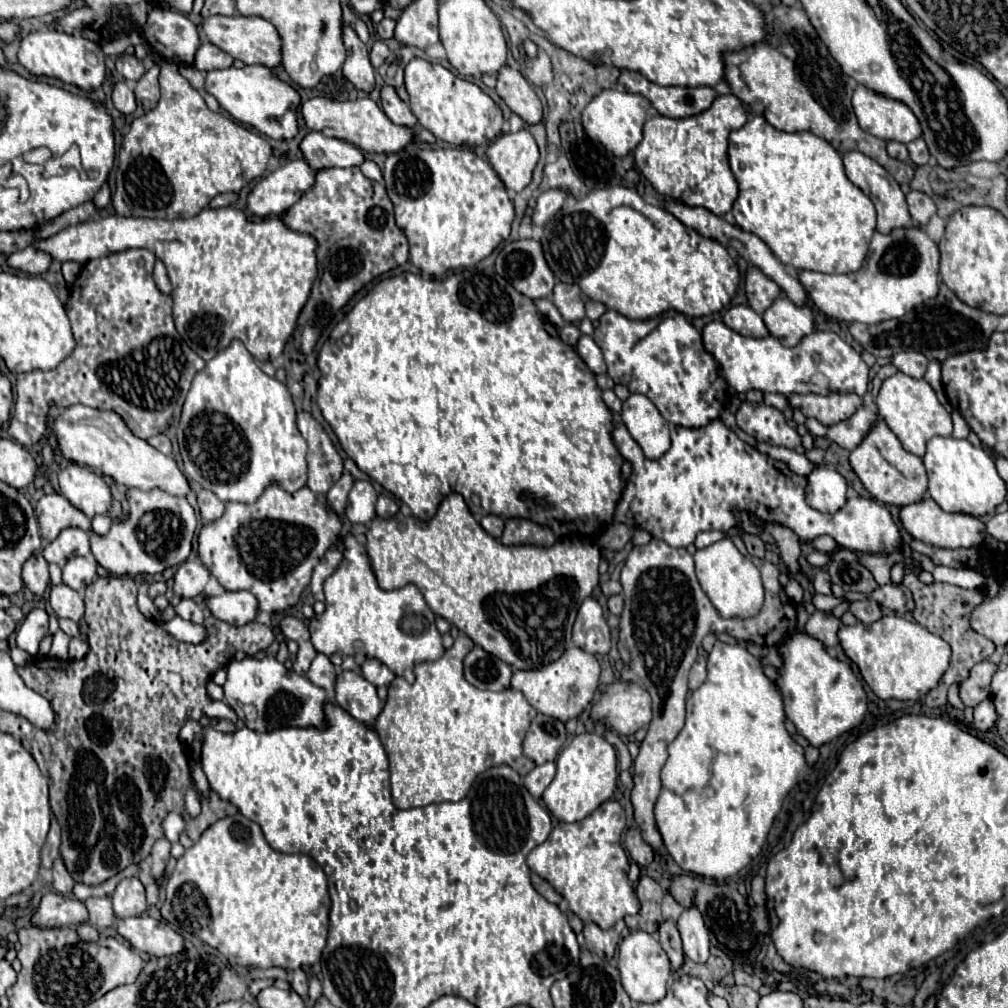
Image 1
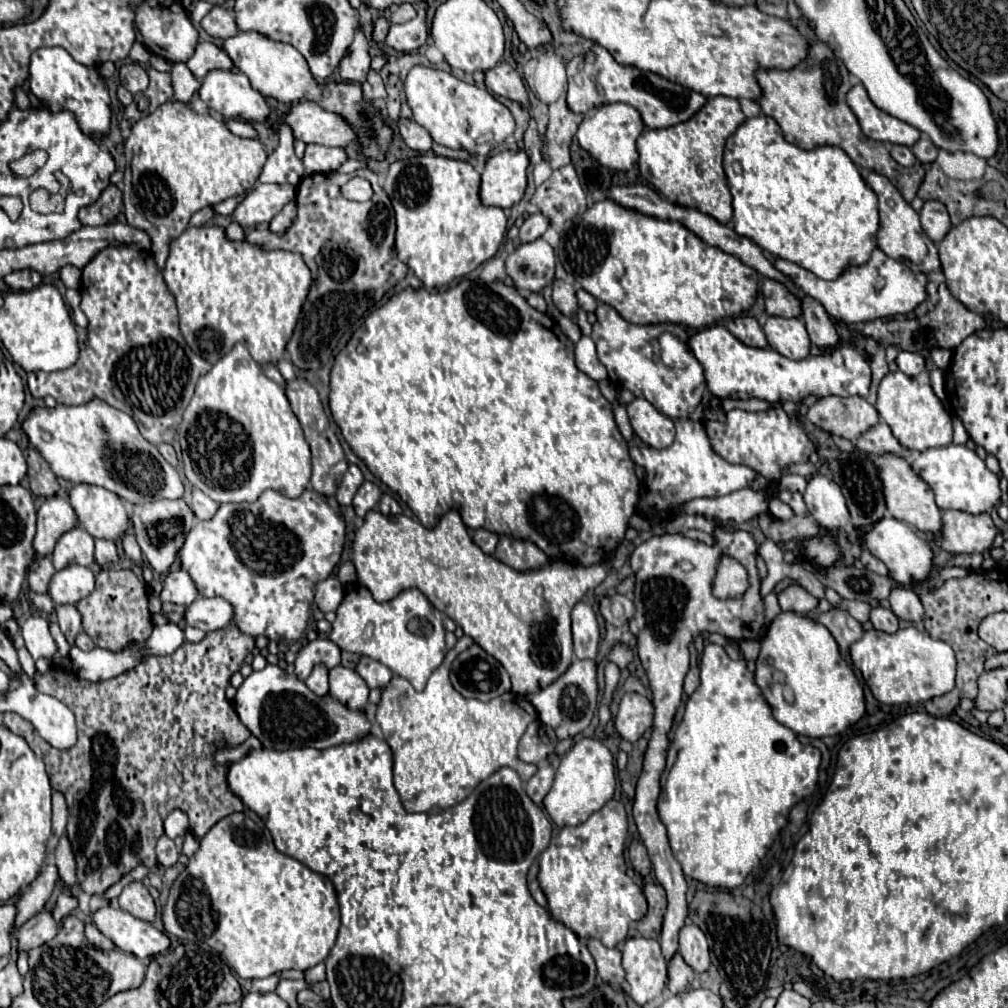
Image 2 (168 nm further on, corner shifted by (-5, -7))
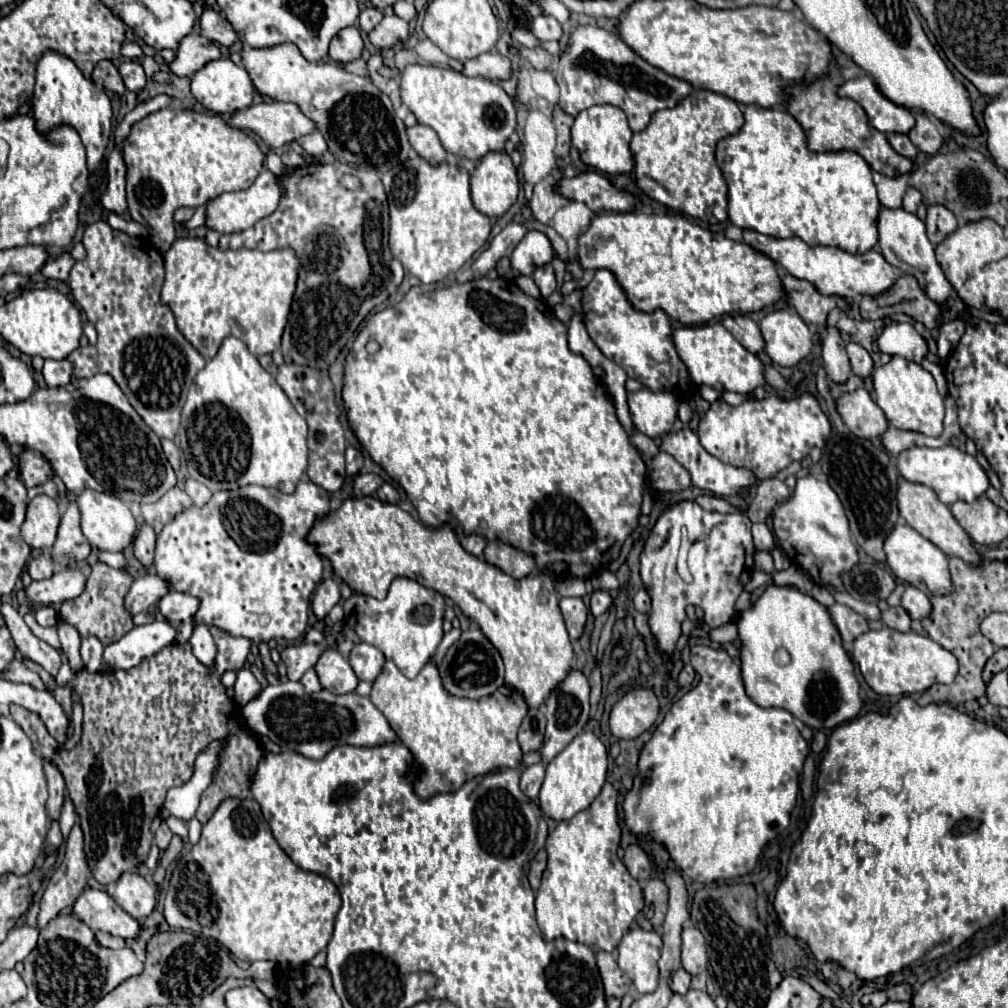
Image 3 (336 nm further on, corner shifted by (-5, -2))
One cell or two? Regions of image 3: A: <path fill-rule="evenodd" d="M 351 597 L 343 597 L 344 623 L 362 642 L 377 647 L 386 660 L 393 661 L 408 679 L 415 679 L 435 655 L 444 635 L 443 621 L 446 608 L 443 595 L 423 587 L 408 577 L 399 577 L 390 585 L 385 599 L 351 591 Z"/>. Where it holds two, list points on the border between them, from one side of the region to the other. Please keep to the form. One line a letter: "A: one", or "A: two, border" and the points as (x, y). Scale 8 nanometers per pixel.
A: one

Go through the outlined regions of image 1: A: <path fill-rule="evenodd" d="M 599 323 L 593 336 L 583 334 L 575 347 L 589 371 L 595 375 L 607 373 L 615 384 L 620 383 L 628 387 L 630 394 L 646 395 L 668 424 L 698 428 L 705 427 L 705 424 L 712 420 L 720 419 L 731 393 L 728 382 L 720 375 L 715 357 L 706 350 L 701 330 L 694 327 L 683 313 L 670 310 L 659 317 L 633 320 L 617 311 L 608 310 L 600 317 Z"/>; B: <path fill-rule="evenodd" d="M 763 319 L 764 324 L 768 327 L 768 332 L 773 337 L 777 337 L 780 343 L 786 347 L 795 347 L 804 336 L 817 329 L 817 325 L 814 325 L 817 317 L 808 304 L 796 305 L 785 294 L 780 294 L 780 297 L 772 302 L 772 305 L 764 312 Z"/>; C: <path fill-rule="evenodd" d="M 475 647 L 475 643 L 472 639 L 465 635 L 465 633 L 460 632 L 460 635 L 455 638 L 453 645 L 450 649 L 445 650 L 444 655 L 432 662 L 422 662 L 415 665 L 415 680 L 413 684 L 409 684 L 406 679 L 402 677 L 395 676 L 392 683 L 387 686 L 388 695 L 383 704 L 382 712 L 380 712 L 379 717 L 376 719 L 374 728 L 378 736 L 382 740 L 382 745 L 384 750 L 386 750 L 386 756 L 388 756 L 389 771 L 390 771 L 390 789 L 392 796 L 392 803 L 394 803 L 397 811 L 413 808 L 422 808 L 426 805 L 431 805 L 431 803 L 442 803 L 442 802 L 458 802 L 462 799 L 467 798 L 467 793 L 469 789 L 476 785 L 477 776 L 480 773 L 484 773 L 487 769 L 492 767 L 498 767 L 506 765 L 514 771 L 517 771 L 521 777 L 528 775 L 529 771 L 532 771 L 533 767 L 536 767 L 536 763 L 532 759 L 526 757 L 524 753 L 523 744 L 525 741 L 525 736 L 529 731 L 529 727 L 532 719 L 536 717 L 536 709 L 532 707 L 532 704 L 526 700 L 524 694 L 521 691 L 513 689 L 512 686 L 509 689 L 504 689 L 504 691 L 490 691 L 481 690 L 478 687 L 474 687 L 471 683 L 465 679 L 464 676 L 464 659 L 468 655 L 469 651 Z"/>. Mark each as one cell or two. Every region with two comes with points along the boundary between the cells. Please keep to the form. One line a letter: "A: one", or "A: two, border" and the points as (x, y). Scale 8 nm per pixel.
A: two, border (593, 336), (593, 342), (601, 351), (607, 372)
B: one
C: one

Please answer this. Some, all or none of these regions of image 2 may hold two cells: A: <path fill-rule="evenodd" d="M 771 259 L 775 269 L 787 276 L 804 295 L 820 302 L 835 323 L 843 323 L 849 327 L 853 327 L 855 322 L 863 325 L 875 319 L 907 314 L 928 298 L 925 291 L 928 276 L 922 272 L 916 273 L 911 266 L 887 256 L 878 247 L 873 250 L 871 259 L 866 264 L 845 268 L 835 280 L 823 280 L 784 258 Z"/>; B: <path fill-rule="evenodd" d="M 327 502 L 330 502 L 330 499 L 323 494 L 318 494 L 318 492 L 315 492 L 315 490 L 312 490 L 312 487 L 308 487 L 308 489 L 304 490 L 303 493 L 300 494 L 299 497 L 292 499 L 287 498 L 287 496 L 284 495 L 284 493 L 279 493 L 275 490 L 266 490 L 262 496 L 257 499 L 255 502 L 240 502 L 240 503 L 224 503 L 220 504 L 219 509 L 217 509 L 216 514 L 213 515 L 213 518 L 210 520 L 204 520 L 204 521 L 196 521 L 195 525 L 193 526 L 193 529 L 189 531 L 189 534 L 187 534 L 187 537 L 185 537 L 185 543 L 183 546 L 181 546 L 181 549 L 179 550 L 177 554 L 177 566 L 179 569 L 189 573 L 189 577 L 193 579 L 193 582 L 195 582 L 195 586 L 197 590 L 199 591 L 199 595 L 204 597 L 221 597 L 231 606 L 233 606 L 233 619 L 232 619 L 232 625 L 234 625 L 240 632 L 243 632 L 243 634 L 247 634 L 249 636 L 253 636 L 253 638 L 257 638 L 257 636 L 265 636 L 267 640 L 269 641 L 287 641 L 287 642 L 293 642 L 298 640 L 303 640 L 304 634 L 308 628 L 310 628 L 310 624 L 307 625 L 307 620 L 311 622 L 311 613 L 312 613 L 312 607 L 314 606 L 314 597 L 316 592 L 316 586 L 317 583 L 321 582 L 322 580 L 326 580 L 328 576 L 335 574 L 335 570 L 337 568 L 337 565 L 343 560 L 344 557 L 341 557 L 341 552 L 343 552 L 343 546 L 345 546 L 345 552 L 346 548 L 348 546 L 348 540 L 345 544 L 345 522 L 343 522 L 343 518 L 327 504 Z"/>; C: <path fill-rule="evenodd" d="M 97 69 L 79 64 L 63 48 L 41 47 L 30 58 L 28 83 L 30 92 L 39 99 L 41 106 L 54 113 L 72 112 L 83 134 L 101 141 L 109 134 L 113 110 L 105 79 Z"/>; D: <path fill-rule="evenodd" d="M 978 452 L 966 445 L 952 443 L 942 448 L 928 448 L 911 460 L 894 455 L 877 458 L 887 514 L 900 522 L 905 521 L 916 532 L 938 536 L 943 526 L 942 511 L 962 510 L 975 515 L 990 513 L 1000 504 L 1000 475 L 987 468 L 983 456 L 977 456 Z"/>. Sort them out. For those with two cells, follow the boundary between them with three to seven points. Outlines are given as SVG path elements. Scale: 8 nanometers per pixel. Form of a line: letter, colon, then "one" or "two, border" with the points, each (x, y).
A: one
B: one
C: one
D: two, border (909, 460), (910, 467), (932, 491), (935, 503), (941, 511)

